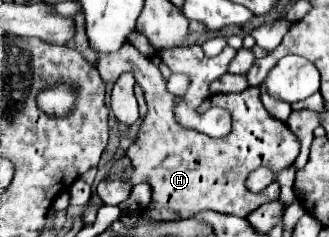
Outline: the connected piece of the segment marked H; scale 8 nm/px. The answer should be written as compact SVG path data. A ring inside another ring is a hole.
M124 42L124 48L116 52L98 52L96 58L98 72L106 84L114 84L122 72L132 72L146 94L148 114L142 120L138 140L126 150L124 156L132 162L128 184L134 186L138 182L146 182L152 186L152 210L146 212L150 218L180 220L200 210L216 210L246 218L258 206L278 200L278 182L268 184L262 192L250 192L246 188L246 178L260 166L270 168L274 174L292 166L300 152L300 142L290 132L286 122L268 114L260 100L260 88L246 88L238 94L212 94L204 100L198 112L204 112L210 106L220 106L232 114L232 132L228 138L210 138L178 124L172 110L176 106L176 96L166 90L166 80L162 78L158 66L154 66L150 58L140 54L130 42Z

